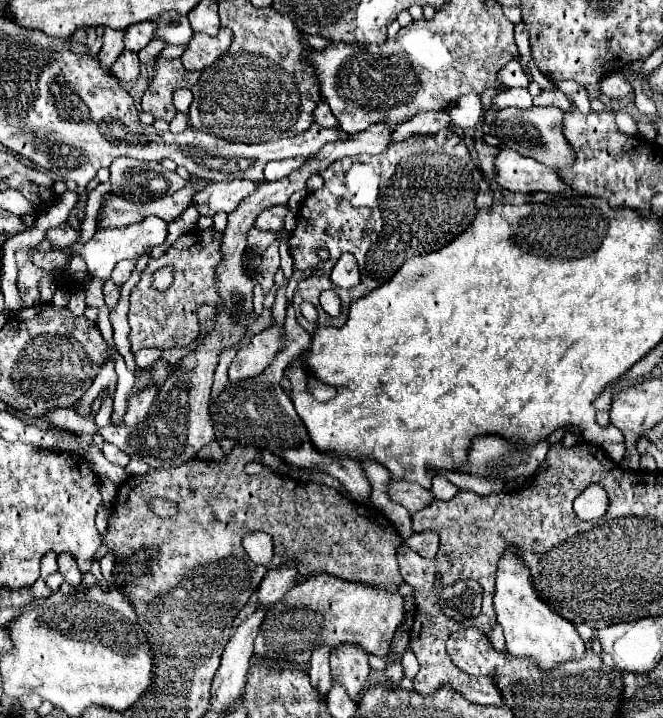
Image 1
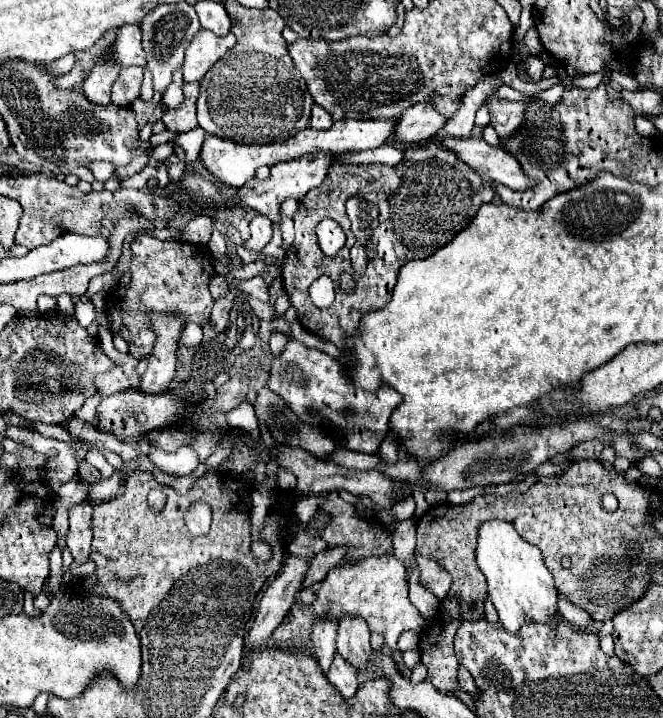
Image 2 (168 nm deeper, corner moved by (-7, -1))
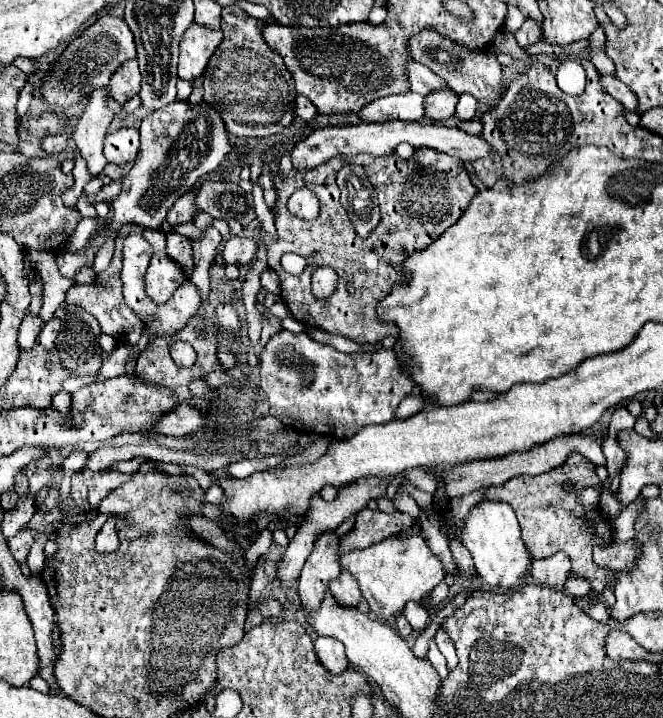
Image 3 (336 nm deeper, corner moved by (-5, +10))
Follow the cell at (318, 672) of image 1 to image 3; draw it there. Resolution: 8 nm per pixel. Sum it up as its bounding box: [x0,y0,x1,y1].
[297,532,341,612]

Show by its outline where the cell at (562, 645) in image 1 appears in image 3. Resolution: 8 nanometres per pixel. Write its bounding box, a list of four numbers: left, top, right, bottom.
[461,502,533,590]

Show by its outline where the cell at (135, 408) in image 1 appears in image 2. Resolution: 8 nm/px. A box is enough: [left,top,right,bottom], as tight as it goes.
[141,313,185,393]

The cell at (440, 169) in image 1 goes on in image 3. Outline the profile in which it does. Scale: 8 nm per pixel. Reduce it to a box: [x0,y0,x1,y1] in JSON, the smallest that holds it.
[261,148,477,344]

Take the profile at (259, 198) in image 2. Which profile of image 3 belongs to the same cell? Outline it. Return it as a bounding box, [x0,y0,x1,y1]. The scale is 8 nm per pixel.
[291,122,491,172]

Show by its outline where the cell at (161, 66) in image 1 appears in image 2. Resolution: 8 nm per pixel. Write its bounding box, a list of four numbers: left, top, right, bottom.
[163,83,199,133]

